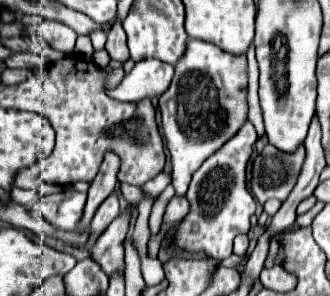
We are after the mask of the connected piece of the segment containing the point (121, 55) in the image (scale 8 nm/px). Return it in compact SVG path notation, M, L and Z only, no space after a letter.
M115 20L115 24L111 26L111 30L107 34L105 50L109 52L111 60L117 60L121 64L125 64L129 60L129 50L127 50L127 42L125 42L125 30L123 30L119 20Z

